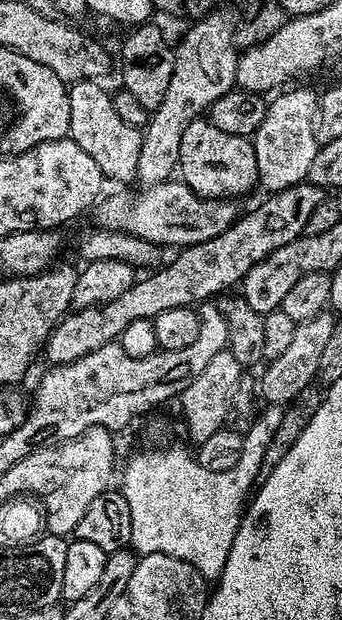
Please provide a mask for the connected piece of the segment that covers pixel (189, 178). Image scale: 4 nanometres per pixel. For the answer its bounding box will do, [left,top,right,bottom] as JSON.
[178,117,258,199]

